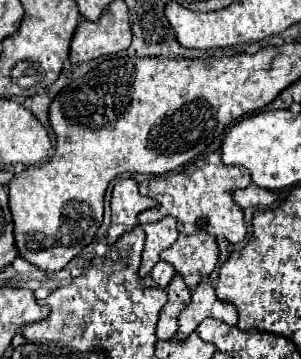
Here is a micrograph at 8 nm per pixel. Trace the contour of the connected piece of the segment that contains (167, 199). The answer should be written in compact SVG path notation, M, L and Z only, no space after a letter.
M207 153L197 161L173 171L169 175L151 177L139 184L141 195L153 197L159 201L157 209L143 211L137 219L141 225L157 223L165 215L177 217L181 227L181 235L195 235L199 231L207 231L217 239L225 239L229 243L243 241L247 229L243 221L241 207L233 201L233 191L247 187L251 183L249 171L241 167L225 167L219 153Z

